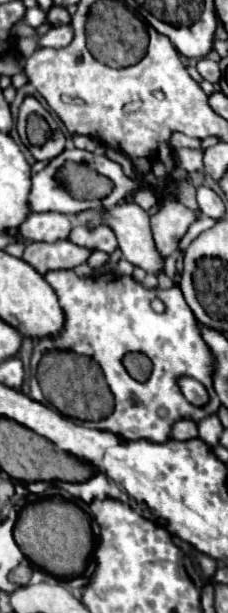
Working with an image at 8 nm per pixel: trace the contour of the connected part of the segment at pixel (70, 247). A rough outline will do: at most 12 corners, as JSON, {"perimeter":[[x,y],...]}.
{"perimeter":[[69,240],[29,242],[23,260],[39,274],[69,270],[93,254]]}

